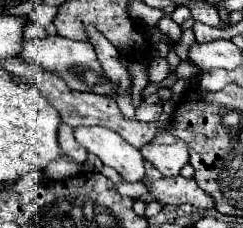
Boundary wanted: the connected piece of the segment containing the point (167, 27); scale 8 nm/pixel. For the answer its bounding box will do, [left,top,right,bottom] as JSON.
[156,16,181,42]

